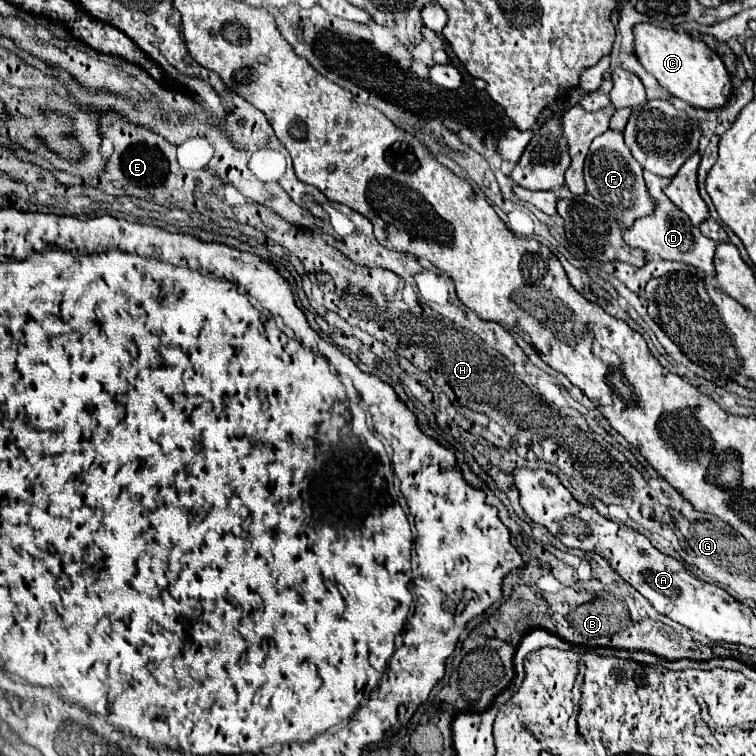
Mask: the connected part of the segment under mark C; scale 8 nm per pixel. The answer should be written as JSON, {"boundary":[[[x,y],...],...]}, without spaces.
{"boundary":[[[638,23],[634,27],[634,37],[634,51],[640,65],[674,97],[696,109],[720,109],[728,103],[732,95],[732,77],[722,59],[702,41],[692,39],[684,31],[662,29],[650,23]]]}

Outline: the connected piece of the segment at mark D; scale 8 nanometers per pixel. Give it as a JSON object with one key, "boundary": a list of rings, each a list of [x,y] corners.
{"boundary":[[[644,171],[644,179],[646,179],[650,195],[658,201],[658,209],[650,217],[636,219],[636,223],[628,231],[624,231],[624,241],[628,245],[632,245],[632,247],[644,249],[650,255],[658,255],[662,259],[670,259],[670,261],[680,261],[680,263],[692,265],[692,267],[704,271],[708,277],[714,277],[714,249],[716,249],[716,243],[712,239],[704,237],[700,233],[700,229],[694,227],[690,223],[690,219],[686,219],[686,213],[678,211],[678,207],[674,207],[674,203],[670,203],[666,199],[662,189],[670,183],[670,179],[658,177],[658,175],[650,173],[650,171]]]}

